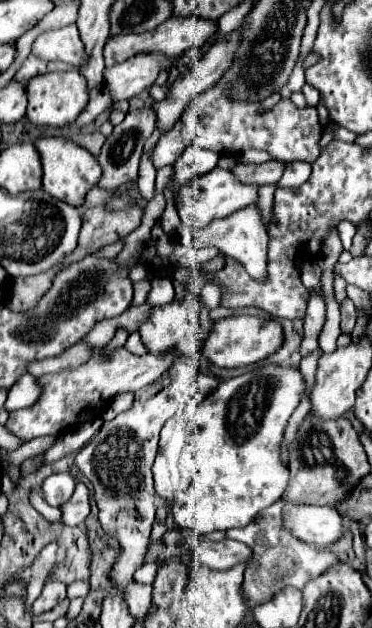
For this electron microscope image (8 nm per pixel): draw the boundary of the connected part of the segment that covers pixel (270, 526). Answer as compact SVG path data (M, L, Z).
M278 501L272 507L268 507L266 511L260 511L256 515L254 523L250 523L242 529L226 531L226 537L236 539L240 543L246 543L254 551L252 559L250 559L246 571L244 571L244 585L242 585L244 593L248 597L250 609L258 603L270 601L280 587L294 585L294 587L302 589L310 579L322 575L322 571L326 571L326 569L334 567L336 563L340 563L336 553L320 551L314 545L306 545L304 541L294 539L282 527L282 507L284 507L284 501Z

